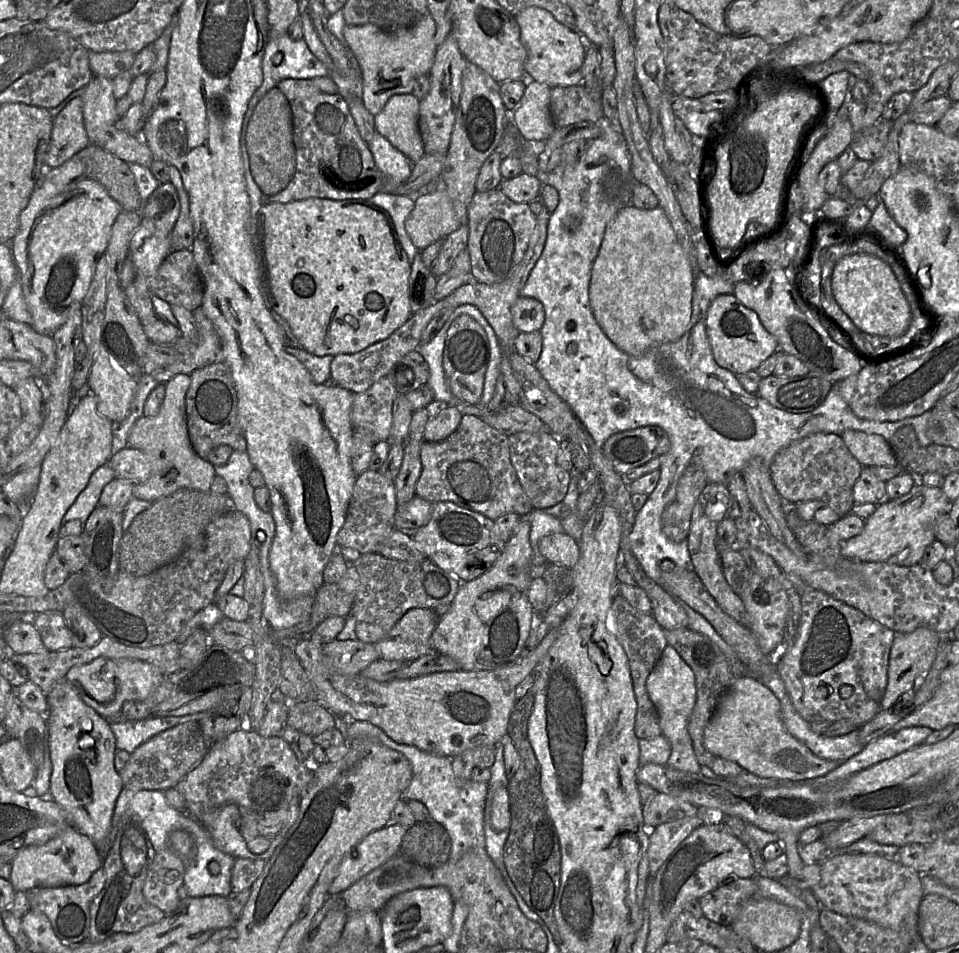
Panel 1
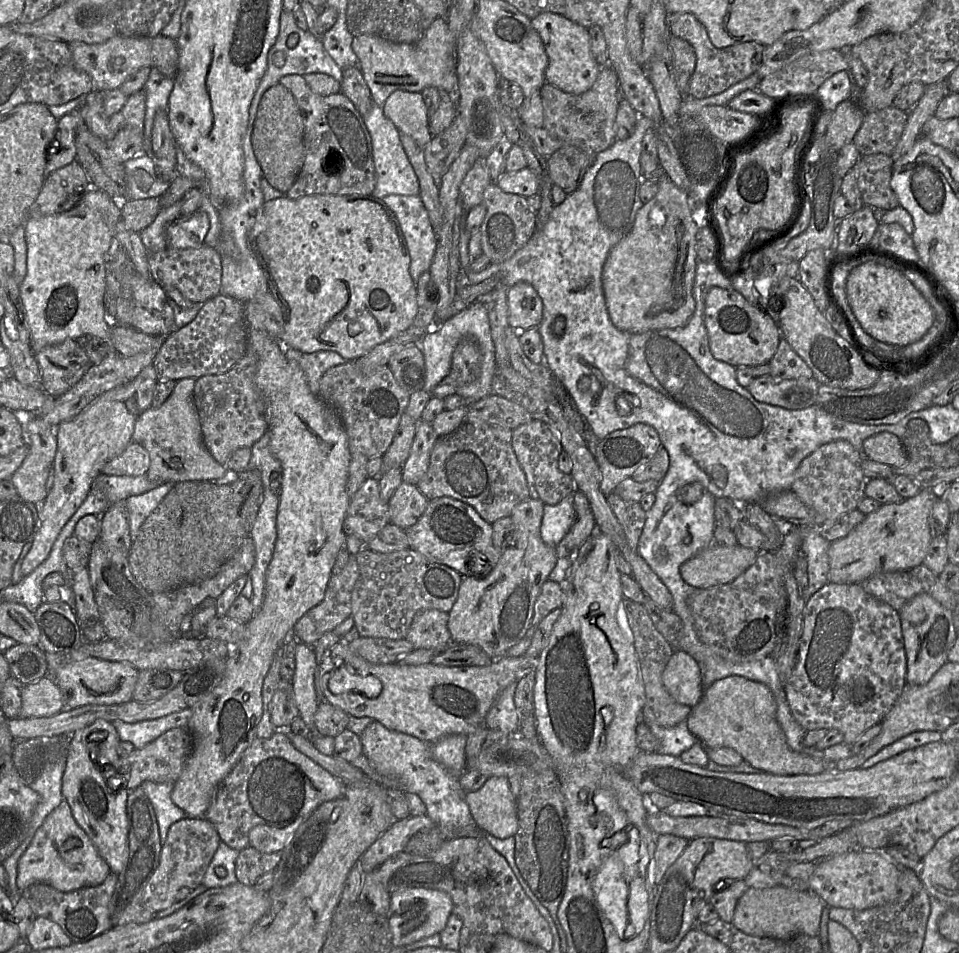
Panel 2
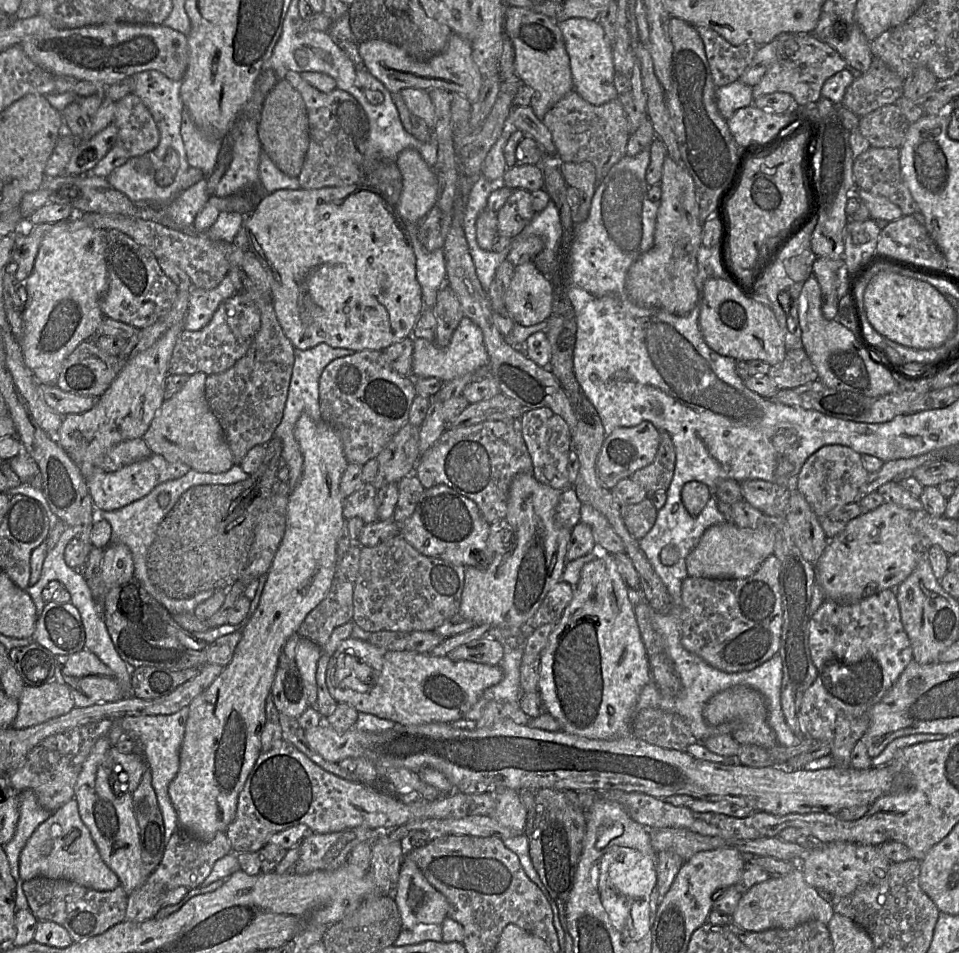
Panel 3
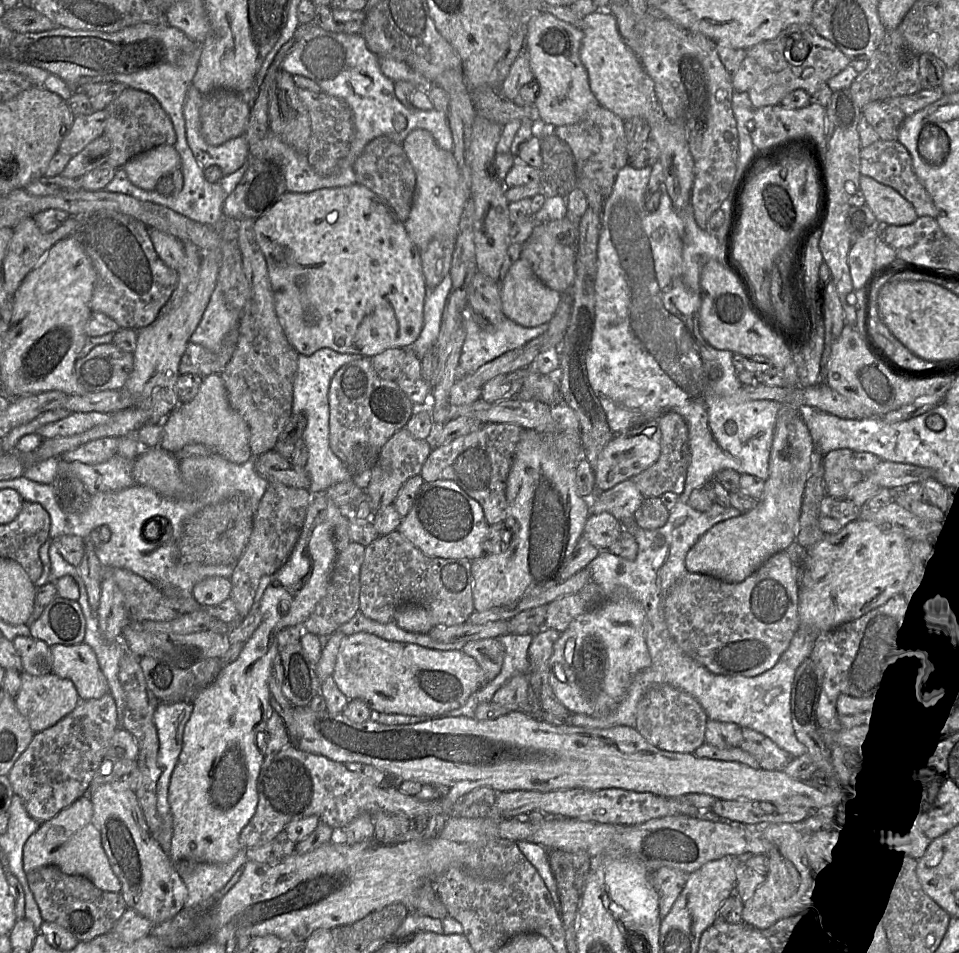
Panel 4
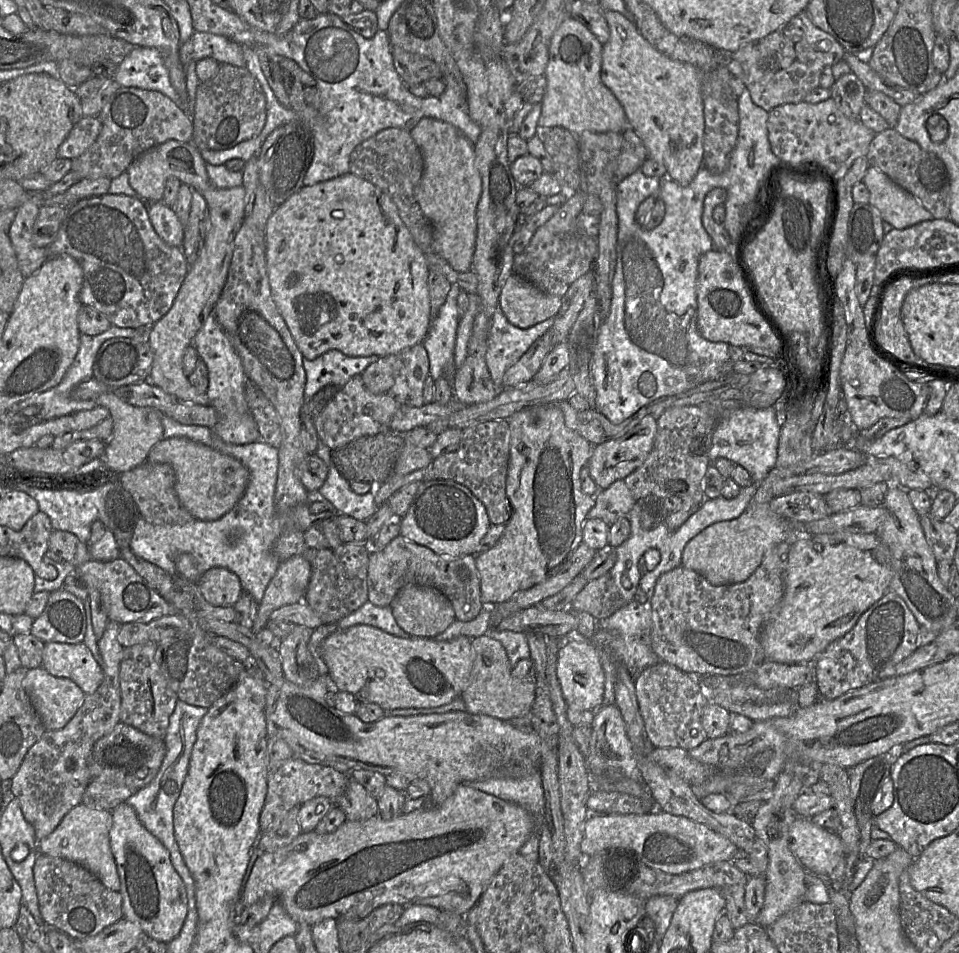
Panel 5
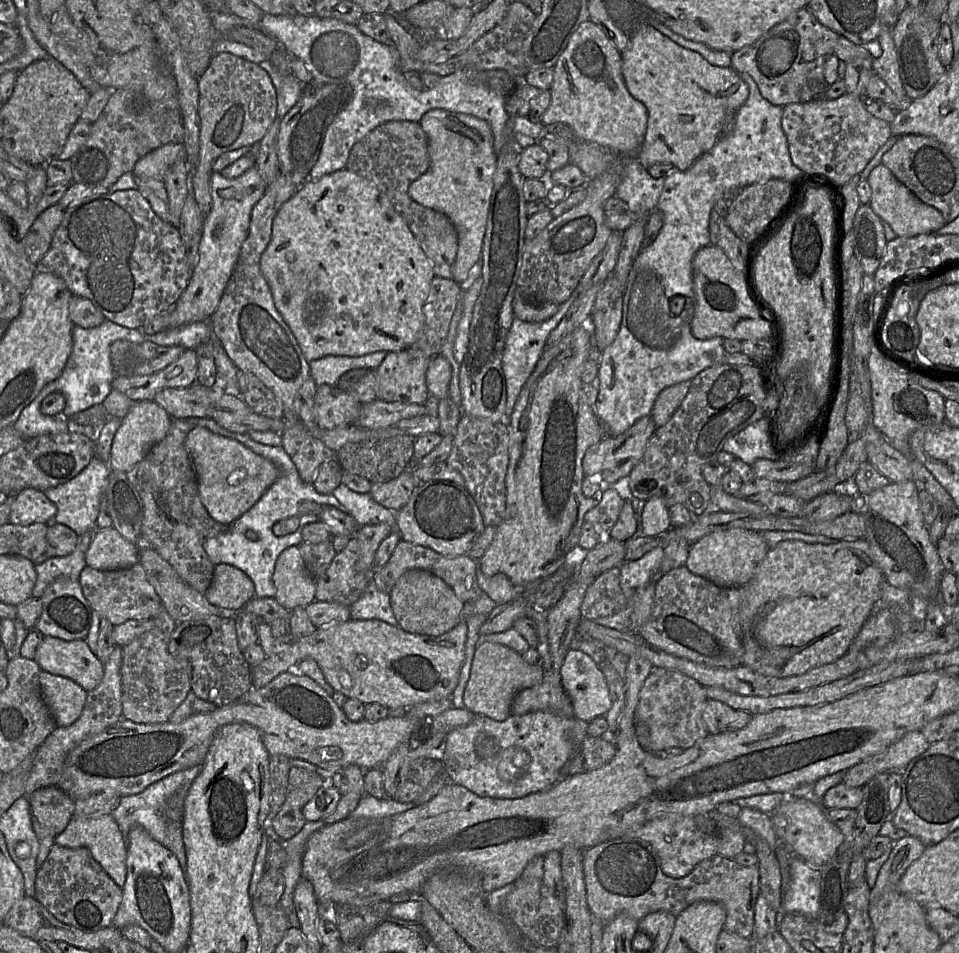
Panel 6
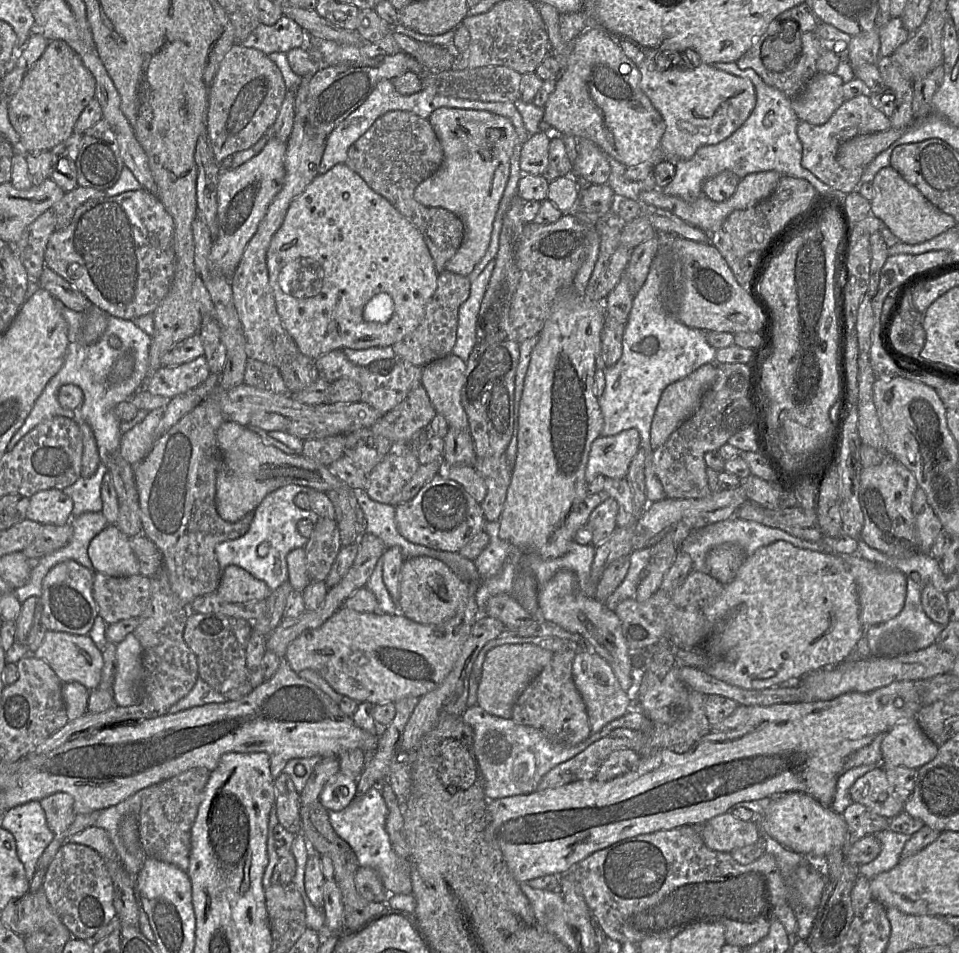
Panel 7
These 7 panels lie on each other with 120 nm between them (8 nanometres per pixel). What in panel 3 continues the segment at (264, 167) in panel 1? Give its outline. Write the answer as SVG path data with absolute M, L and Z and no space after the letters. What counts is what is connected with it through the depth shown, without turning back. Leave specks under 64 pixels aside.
M279 80L266 96L257 127L262 151L286 175L298 177L309 147L309 124L301 94L286 80Z

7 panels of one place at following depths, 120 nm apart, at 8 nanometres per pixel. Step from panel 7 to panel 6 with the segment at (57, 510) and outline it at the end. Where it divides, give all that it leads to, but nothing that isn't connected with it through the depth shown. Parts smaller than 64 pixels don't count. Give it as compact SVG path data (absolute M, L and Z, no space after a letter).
M34 488L24 489L14 494L9 523L28 526L35 522L51 523L57 507L44 493Z

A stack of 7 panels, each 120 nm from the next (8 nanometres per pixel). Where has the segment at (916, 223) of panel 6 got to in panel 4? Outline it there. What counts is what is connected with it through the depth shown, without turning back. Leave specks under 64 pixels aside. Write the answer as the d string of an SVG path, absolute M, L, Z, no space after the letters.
M861 175L859 190L876 219L888 225L903 226L914 222L918 216L914 207L893 188Z

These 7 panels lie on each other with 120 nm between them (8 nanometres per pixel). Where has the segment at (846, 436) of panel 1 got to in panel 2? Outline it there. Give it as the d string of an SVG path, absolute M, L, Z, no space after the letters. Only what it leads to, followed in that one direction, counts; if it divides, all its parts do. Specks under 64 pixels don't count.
M880 432L865 439L861 453L865 458L892 468L901 468L909 462L900 438L890 432Z

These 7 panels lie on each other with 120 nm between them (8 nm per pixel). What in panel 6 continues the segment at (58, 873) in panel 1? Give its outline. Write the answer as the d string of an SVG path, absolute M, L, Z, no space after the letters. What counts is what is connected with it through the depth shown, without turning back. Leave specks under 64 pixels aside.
M111 814L78 817L73 816L67 827L55 837L54 843L63 847L86 847L110 878L123 888L127 876L127 841Z

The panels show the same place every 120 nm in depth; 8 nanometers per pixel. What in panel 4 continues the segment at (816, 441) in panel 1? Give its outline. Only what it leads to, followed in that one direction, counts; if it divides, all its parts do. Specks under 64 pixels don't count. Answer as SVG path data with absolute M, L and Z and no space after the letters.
M836 449L823 457L826 495L845 499L848 491L865 477L853 467L852 453L850 449Z

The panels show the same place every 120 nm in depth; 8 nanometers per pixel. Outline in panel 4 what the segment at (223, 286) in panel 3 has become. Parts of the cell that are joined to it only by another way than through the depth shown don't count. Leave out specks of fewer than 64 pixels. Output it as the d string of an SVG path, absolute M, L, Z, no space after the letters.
M217 284L189 342L213 352L219 351L229 332L239 328L239 319L240 312L227 305Z

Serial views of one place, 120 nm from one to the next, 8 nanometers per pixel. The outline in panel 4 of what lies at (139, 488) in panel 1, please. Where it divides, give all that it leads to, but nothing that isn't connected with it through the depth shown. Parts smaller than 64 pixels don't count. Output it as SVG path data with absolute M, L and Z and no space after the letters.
M219 374L202 378L197 395L187 403L180 403L162 421L163 433L160 447L174 453L189 444L203 444L213 454L230 462L241 464L253 455L250 451L250 429L243 417L230 405L224 383Z

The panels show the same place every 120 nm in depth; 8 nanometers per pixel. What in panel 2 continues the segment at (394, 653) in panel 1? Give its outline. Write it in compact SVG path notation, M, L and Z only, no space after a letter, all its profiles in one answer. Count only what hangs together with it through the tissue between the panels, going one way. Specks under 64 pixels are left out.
M436 609L418 612L407 631L405 639L414 649L444 648L451 642L447 627L448 613Z

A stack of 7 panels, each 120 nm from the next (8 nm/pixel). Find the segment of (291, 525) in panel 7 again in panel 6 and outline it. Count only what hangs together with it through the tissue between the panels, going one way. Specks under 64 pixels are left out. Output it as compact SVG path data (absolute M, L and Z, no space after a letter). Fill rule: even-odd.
M191 417L188 418L194 427L205 427L213 433L235 439L260 456L272 461L278 471L279 477L263 494L258 502L240 518L234 521L230 529L216 537L209 538L204 543L204 549L214 566L218 564L230 564L246 573L253 581L255 586L255 597L274 597L276 587L273 584L273 574L276 561L280 554L292 546L299 546L303 543L302 530L305 525L321 521L317 515L307 515L300 512L300 504L304 501L314 501L322 506L330 505L337 509L347 512L332 494L320 494L313 483L304 482L297 471L295 464L282 446L269 446L261 444L251 439L248 432L235 433L218 425L211 418ZM288 518L298 518L298 528L287 535L276 536L273 532L273 526Z

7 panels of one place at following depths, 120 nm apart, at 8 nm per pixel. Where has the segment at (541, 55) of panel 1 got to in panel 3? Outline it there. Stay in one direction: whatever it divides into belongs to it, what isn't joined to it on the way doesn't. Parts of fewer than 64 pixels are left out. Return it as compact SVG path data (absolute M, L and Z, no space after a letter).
M570 18L558 21L565 48L570 60L573 91L592 105L603 105L617 98L614 86L612 46L606 41L602 26L597 20Z

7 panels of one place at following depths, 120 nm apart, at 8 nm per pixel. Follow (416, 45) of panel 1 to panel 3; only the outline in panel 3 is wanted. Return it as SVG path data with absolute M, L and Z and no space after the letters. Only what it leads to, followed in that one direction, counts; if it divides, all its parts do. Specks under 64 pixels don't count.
M452 32L446 48L432 58L420 61L411 57L405 50L384 40L368 40L358 43L358 52L365 68L392 93L405 88L423 89L436 88L450 93L463 95L470 103L474 103L480 94L483 78L472 59L471 44L458 34Z

